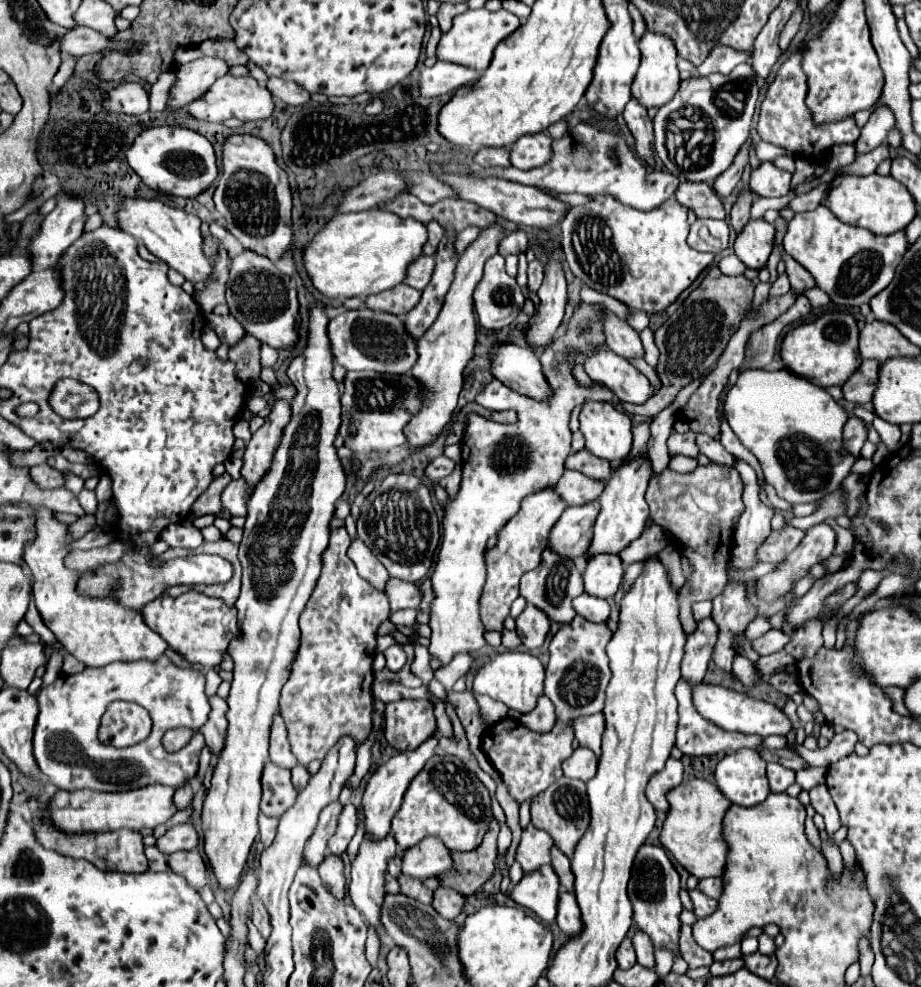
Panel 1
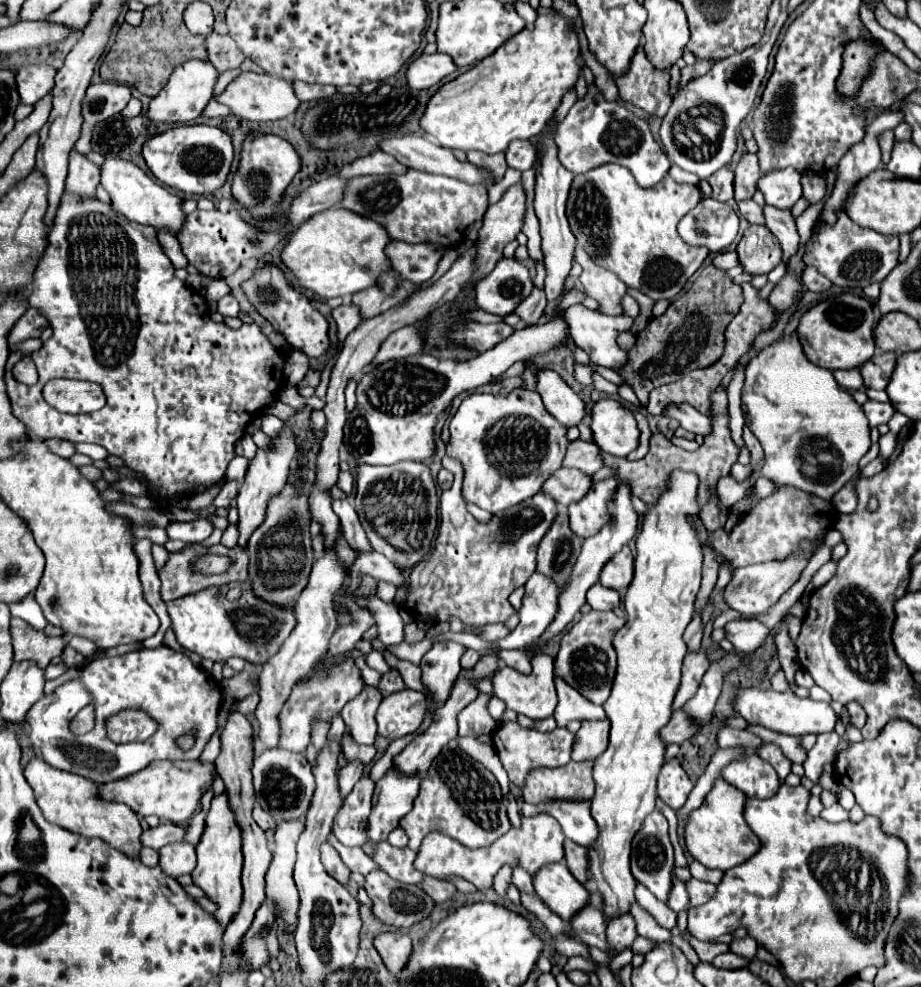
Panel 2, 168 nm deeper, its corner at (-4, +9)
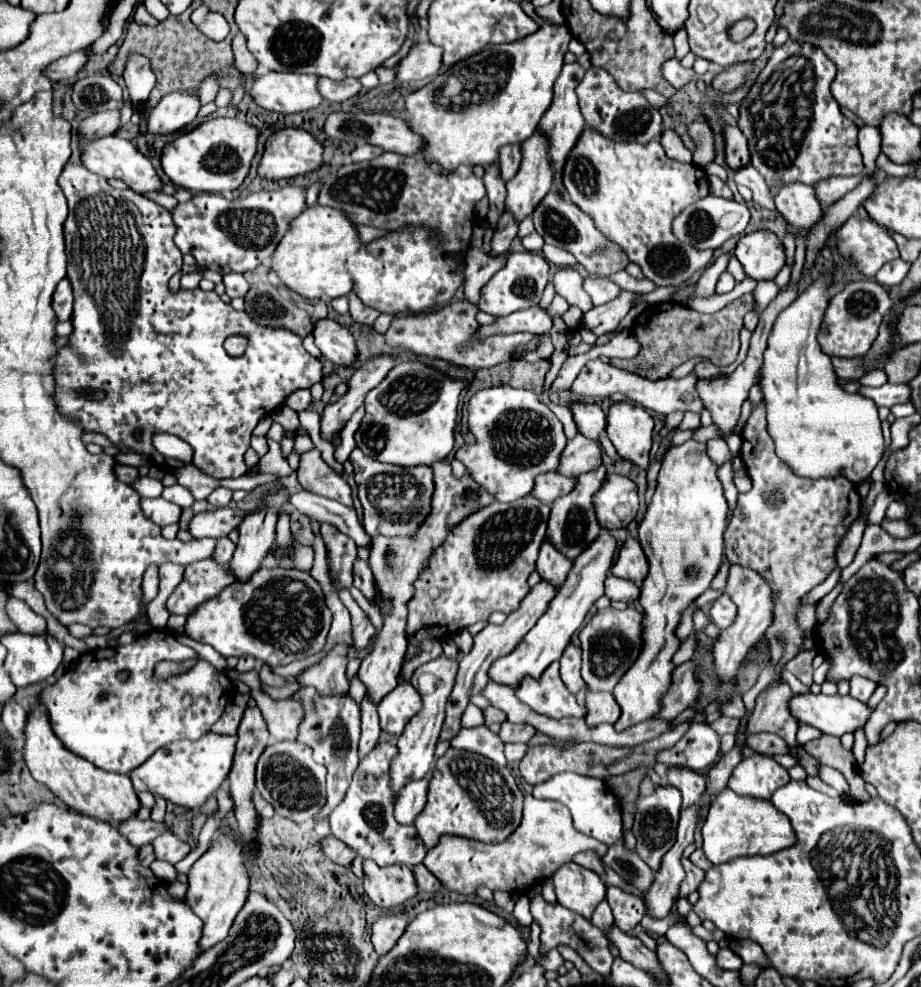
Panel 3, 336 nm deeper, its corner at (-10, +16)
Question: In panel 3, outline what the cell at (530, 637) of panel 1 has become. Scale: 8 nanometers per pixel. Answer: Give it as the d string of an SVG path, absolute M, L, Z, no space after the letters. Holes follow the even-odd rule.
M544 540L540 546L540 556L536 562L536 570L544 580L554 580L554 584L562 584L572 568L572 560L568 560L552 542Z

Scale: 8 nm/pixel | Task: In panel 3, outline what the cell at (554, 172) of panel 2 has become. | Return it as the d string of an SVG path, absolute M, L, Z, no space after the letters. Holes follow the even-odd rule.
M572 62L572 64L564 64L562 66L562 72L554 84L554 98L552 98L552 104L550 108L546 110L546 114L542 116L540 124L538 124L538 130L546 132L548 138L550 138L550 154L552 154L552 160L554 160L554 170L556 170L556 184L558 184L558 190L564 190L562 186L562 164L566 162L566 154L570 152L570 148L574 148L582 128L584 128L584 116L580 112L580 106L578 106L578 98L576 98L576 86L582 82L586 70Z

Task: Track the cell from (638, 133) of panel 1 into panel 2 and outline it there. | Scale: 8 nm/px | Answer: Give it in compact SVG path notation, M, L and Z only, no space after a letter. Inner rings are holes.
M638 47L630 71L616 79L616 85L624 103L632 103L654 117L664 117L668 103L672 103L672 97L668 97L668 81L670 73L650 67L642 47Z

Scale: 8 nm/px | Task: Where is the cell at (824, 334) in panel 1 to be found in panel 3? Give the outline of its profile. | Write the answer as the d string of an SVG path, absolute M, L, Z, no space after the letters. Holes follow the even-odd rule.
M860 280L860 282L848 282L842 292L832 296L820 334L818 342L822 350L828 356L840 356L840 358L860 358L866 356L870 346L874 344L878 336L878 328L882 324L884 314L894 306L888 290L880 286L874 280Z

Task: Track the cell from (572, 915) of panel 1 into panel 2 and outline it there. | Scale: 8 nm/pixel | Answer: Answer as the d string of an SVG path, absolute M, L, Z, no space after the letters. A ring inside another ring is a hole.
M586 905L582 907L572 919L570 919L572 931L574 935L578 935L586 945L594 945L602 951L608 949L606 943L606 923L604 923L604 915L600 909L596 909L594 905Z

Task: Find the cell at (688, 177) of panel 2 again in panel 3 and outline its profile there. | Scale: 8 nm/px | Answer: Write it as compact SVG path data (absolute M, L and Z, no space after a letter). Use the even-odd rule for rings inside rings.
M664 130L662 136L660 136L660 144L664 146L666 156L670 156L672 160L678 160L678 162L692 162L690 150L682 144L680 136L678 136L674 130Z

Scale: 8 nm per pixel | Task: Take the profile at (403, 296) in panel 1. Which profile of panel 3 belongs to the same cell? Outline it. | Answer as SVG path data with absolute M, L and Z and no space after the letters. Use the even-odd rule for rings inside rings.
M348 294L348 300L350 300L350 316L354 322L372 326L374 320L380 316L380 312L374 312L374 308L366 308L362 302L358 302L358 296Z

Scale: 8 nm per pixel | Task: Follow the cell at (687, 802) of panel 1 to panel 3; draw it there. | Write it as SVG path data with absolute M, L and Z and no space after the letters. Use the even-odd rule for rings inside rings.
M724 788L720 796L710 804L708 816L702 826L702 838L702 850L712 864L724 864L738 856L768 856L796 844L796 834L790 820L782 812L778 812L772 802L734 796L730 788Z

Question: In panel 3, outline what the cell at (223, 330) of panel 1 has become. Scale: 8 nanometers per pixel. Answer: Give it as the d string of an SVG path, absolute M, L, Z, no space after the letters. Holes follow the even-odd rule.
M226 274L224 284L226 284L226 294L230 298L238 298L238 296L242 298L248 292L248 284L246 284L242 274Z

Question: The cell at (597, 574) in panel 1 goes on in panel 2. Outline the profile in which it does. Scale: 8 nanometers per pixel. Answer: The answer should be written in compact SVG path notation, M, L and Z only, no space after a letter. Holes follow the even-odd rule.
M628 547L618 551L602 569L600 573L600 585L624 591L634 575L634 557Z

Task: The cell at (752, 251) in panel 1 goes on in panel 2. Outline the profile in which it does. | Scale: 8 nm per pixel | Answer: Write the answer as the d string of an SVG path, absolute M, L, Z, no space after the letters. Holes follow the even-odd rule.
M750 225L738 243L740 265L746 273L768 275L778 263L782 263L782 251L778 239L764 225Z

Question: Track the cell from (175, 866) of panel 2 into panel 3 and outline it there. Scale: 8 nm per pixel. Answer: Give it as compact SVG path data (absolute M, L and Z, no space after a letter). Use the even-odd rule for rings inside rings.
M164 832L158 838L154 838L152 848L154 848L154 856L158 860L166 860L170 864L176 864L190 852L190 846L170 832Z

